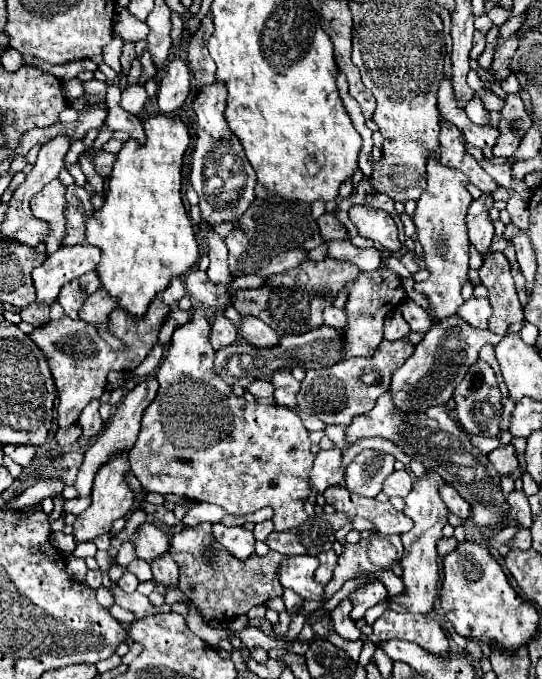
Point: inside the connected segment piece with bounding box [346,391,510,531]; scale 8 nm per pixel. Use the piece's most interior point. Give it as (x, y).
(435, 438)

